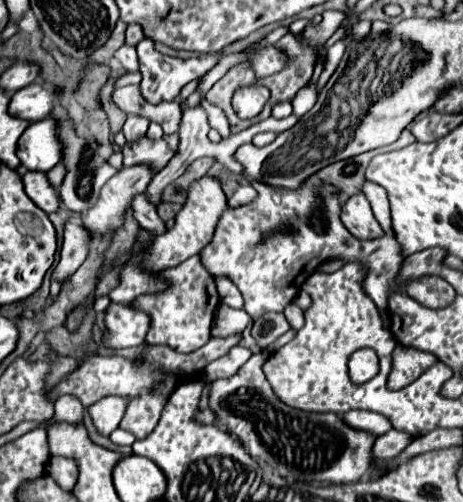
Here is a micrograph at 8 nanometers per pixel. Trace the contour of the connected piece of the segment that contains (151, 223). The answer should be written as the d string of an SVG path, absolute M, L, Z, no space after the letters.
M146 195L134 197L134 201L132 201L132 211L134 211L136 221L138 221L144 229L148 229L148 231L152 231L152 233L156 233L156 235L166 233L166 223L158 217L156 207L150 205L150 201L146 199Z

